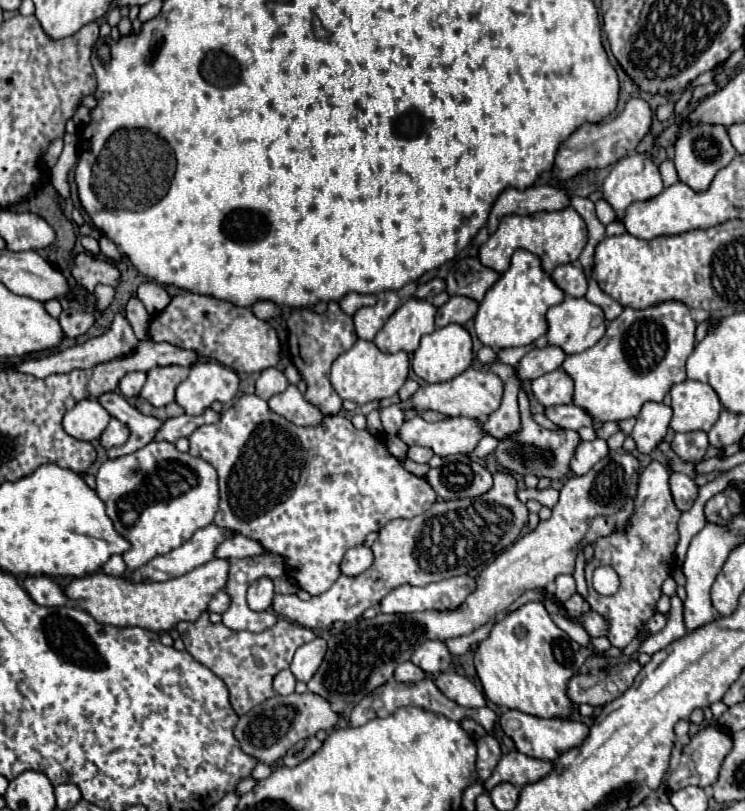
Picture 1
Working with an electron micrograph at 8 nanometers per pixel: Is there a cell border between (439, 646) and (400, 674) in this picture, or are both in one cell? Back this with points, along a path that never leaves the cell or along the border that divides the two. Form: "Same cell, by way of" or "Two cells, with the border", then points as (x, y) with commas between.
Two cells, with the border (410, 660), (415, 665), (417, 665), (417, 667), (420, 667), (423, 671), (425, 671), (425, 673), (428, 676)

